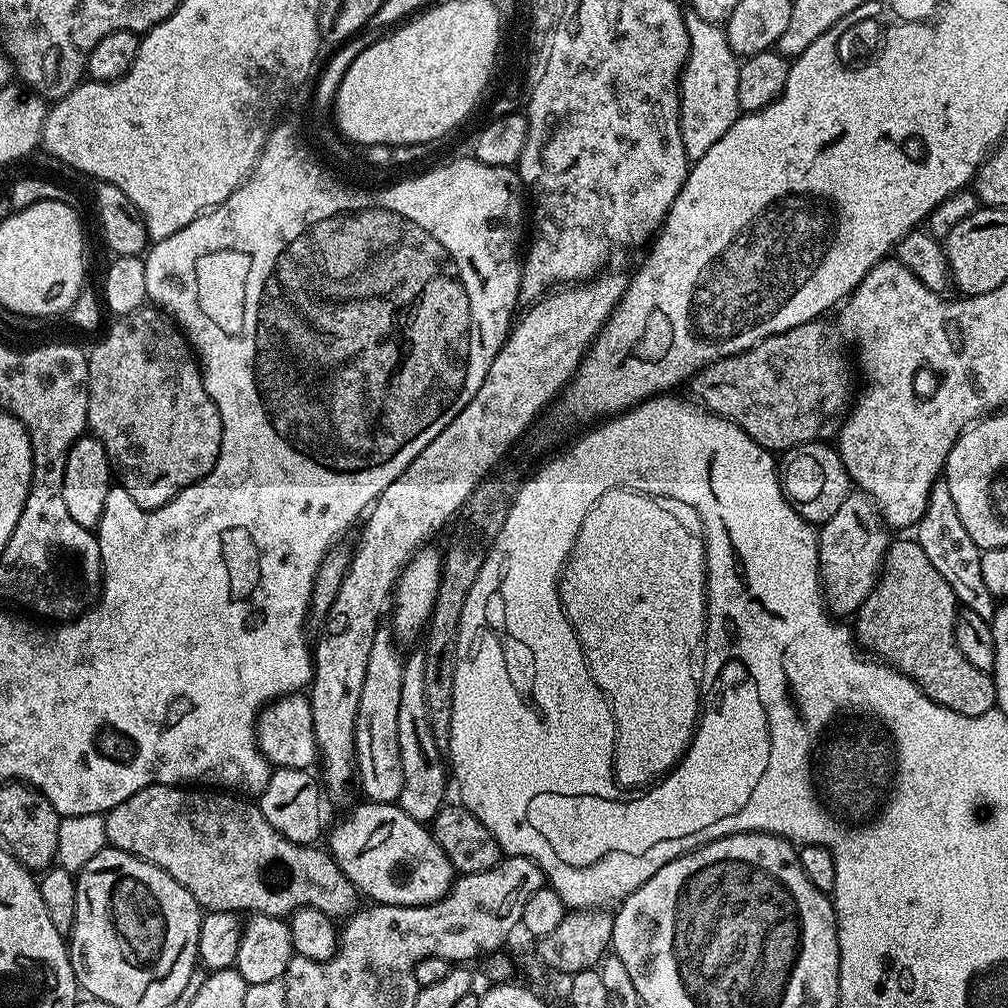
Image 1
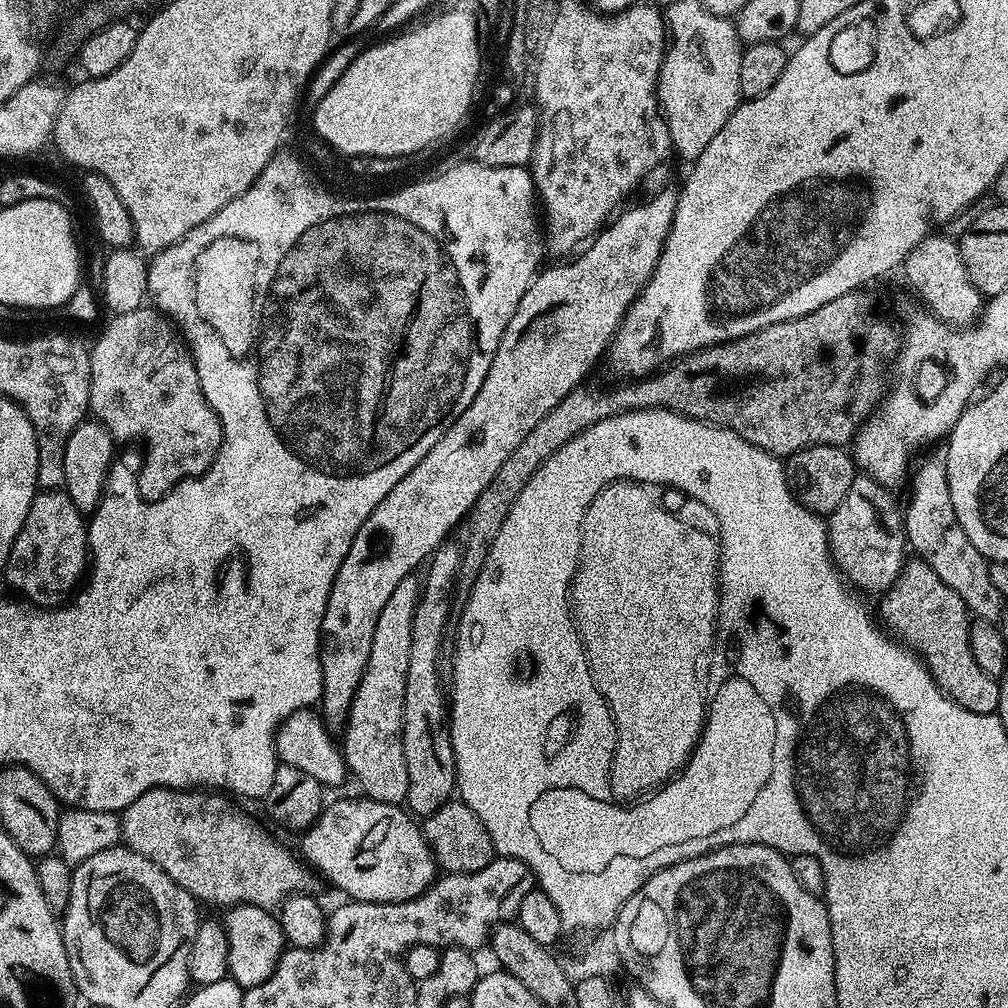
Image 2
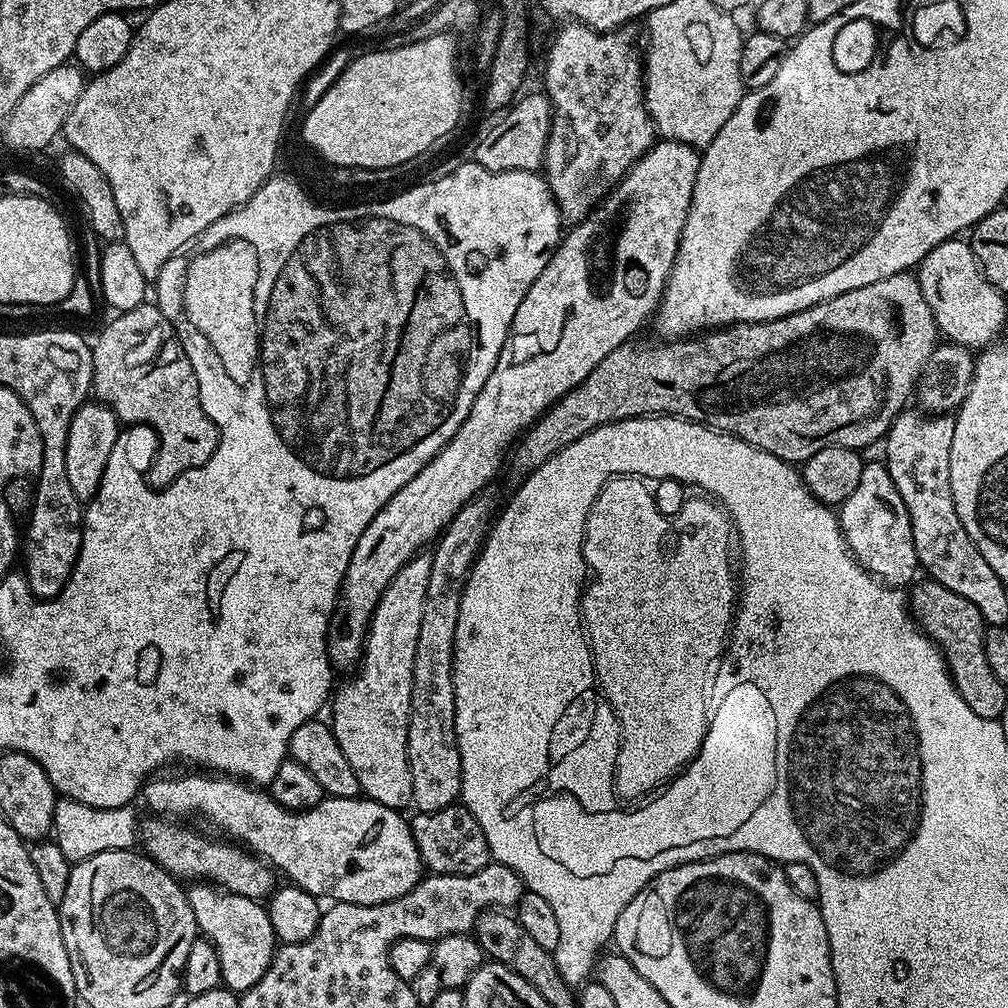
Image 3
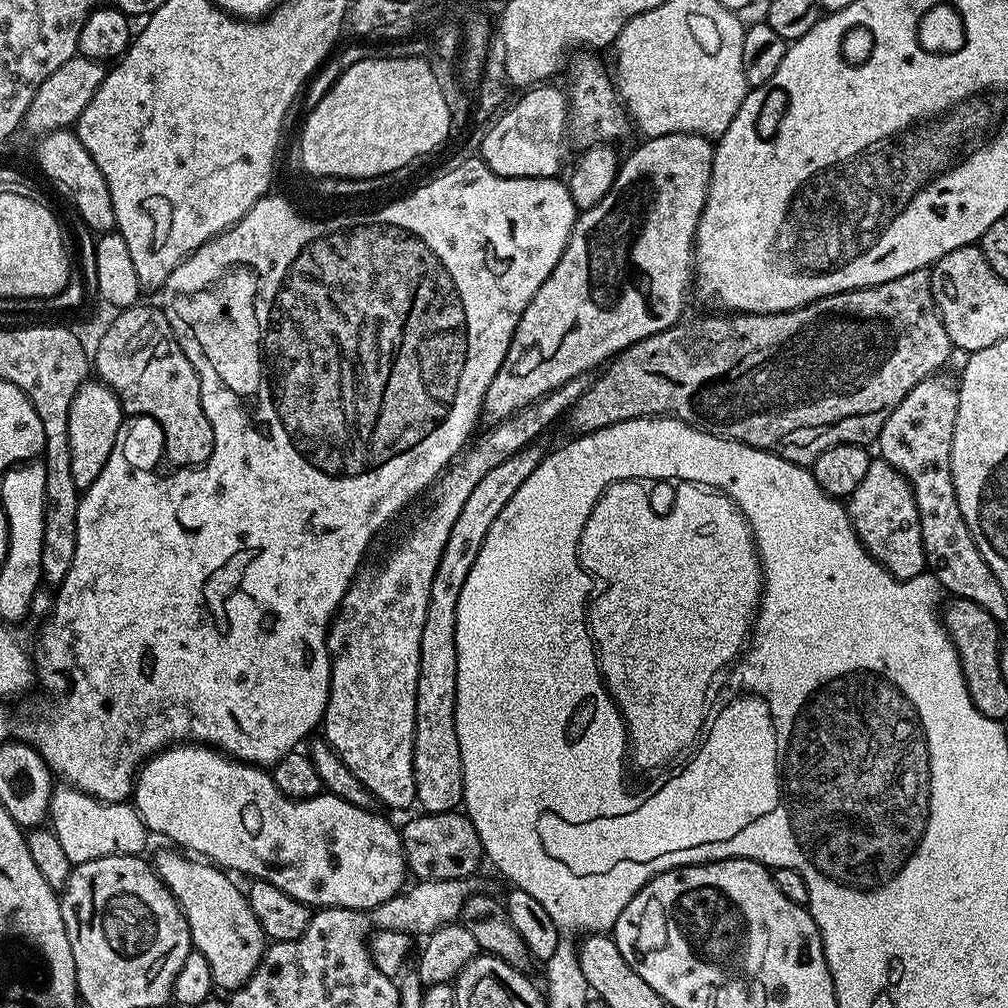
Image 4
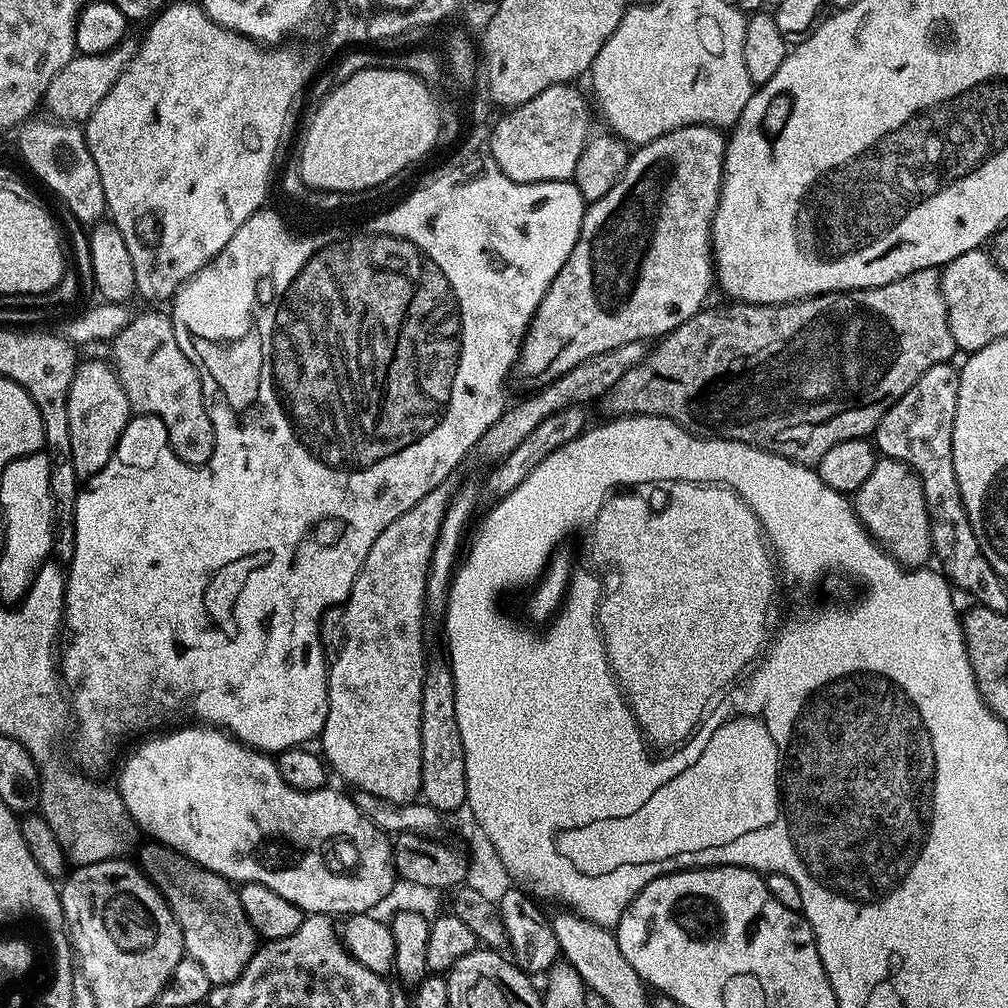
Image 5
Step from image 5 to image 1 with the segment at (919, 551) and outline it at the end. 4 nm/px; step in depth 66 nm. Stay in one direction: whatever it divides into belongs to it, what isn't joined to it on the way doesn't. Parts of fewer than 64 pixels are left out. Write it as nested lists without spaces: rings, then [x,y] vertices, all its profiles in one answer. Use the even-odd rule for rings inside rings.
[[[859,490],[849,491],[846,502],[824,524],[819,525],[816,553],[818,554],[818,579],[824,594],[824,603],[837,618],[851,617],[866,602],[876,588],[884,556],[888,553],[890,532],[884,517],[876,509],[872,498]]]

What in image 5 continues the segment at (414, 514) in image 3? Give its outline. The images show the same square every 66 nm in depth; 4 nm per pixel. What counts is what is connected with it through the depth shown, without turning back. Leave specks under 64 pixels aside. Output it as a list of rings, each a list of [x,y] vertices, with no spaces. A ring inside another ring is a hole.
[[[691,124],[685,128],[662,134],[649,144],[639,145],[631,153],[628,165],[615,186],[609,190],[608,194],[585,207],[578,242],[574,242],[574,250],[570,250],[570,258],[566,258],[566,266],[562,266],[562,270],[558,270],[554,282],[550,282],[550,290],[546,290],[534,318],[528,324],[528,333],[524,335],[524,345],[520,348],[520,357],[516,359],[515,379],[517,376],[522,383],[529,384],[529,389],[535,390],[556,380],[562,374],[566,374],[566,370],[574,370],[574,366],[578,366],[578,362],[586,362],[586,358],[594,358],[594,354],[614,350],[614,346],[626,346],[626,342],[638,342],[639,340],[652,342],[657,338],[663,338],[678,326],[682,326],[682,322],[686,322],[695,312],[699,312],[709,303],[708,291],[714,288],[712,219],[716,213],[722,186],[725,143],[726,136],[721,129],[712,128],[709,124]]]

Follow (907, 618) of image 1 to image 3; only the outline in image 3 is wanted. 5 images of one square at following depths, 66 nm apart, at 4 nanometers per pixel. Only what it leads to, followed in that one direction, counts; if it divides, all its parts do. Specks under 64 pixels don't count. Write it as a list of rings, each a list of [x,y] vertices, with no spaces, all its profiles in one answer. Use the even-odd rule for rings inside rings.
[[[931,578],[922,580],[910,592],[912,619],[944,653],[948,672],[952,675],[958,694],[968,696],[968,660],[976,660],[976,676],[980,676],[980,668],[984,668],[984,659],[986,659],[982,643],[986,627],[984,619],[978,614],[978,610],[970,606],[970,602],[966,602],[966,598],[962,598],[962,594],[954,594],[954,590],[946,590],[946,586]]]

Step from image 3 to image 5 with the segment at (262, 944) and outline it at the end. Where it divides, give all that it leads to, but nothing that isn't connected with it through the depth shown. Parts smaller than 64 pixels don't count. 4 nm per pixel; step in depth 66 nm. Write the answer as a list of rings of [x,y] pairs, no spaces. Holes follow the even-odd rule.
[[[148,842],[140,852],[138,867],[168,901],[182,930],[185,953],[202,965],[214,986],[234,982],[258,947],[256,932],[246,918],[246,910],[242,910],[239,891],[224,877],[199,868],[165,844]]]

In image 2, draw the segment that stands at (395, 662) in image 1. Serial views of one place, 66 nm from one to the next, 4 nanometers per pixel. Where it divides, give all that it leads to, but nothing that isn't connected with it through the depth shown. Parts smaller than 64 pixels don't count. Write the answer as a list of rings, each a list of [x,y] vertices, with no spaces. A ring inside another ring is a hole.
[[[410,575],[398,587],[394,594],[382,606],[382,614],[378,614],[378,626],[374,626],[374,646],[370,646],[370,662],[366,662],[366,670],[362,674],[362,682],[358,682],[358,690],[352,699],[348,711],[348,722],[342,729],[344,742],[342,751],[347,764],[347,771],[360,783],[365,797],[383,804],[403,805],[408,798],[410,774],[406,770],[406,754],[404,753],[404,699],[406,698],[406,669],[410,667],[410,634],[414,622],[416,603],[420,601],[421,581]]]

